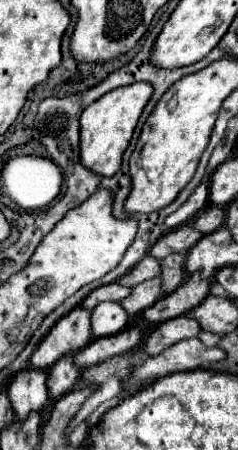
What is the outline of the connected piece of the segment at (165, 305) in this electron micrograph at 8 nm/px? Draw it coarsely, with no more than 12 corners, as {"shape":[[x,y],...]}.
{"shape":[[193,274],[181,288],[143,310],[141,318],[161,324],[201,304],[209,280]]}

